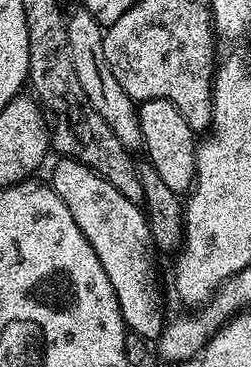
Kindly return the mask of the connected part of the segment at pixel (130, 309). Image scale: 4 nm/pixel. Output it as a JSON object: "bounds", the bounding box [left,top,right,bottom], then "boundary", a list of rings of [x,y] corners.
{"bounds":[52,157,164,341],"boundary":[[[65,157],[57,161],[52,178],[54,192],[68,205],[72,217],[76,217],[76,225],[80,225],[80,233],[88,237],[100,265],[104,265],[127,332],[138,335],[143,341],[157,340],[164,326],[162,291],[158,288],[158,271],[154,268],[156,248],[146,224],[145,210],[128,201],[116,185],[108,185],[91,167]]]}

